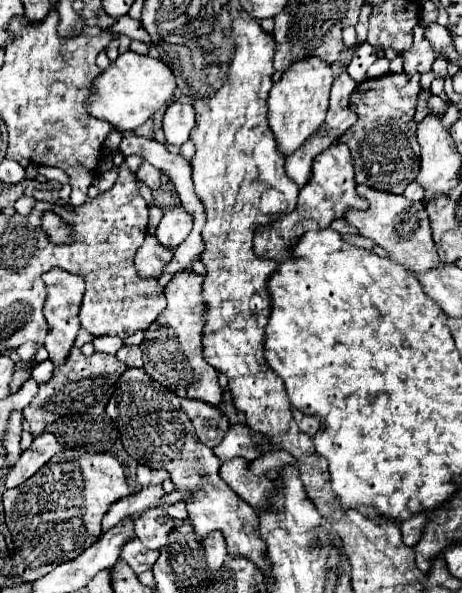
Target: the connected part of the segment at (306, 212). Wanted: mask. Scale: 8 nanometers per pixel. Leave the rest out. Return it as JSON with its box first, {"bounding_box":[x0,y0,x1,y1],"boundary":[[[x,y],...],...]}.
{"bounding_box":[255,142,367,262],"boundary":[[[335,142],[331,144],[329,150],[319,154],[313,162],[313,174],[311,180],[301,188],[299,192],[299,202],[297,208],[279,218],[277,222],[269,226],[259,226],[255,232],[255,254],[263,258],[271,258],[277,262],[285,262],[289,258],[289,240],[297,242],[305,232],[309,230],[319,230],[327,228],[333,220],[343,218],[347,210],[367,210],[367,202],[357,196],[355,192],[355,180],[353,180],[353,162],[351,162],[351,152],[345,144]]]}

